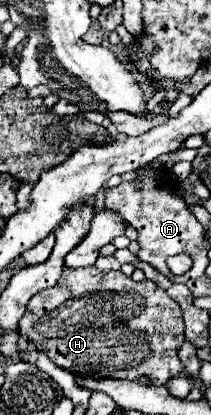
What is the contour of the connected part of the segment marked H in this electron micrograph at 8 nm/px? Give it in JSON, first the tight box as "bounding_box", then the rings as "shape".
{"bounding_box":[18,266,192,384],"shape":[[[96,266],[76,270],[64,268],[54,288],[36,294],[28,302],[28,310],[22,316],[18,330],[52,362],[70,370],[72,374],[120,380],[138,380],[146,376],[152,384],[166,384],[178,374],[192,378],[184,372],[184,366],[178,358],[178,348],[184,342],[184,320],[178,302],[154,282],[134,282],[122,272],[102,272]]]}

